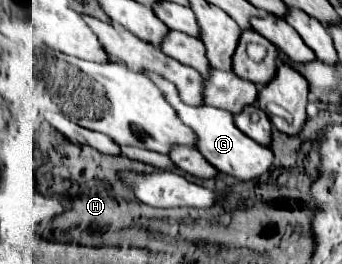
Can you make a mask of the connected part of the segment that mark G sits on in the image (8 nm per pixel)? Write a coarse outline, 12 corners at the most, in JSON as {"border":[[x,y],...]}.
{"border":[[143,72],[163,92],[197,150],[219,172],[251,180],[273,152],[243,134],[227,110],[187,106],[173,82]]}

